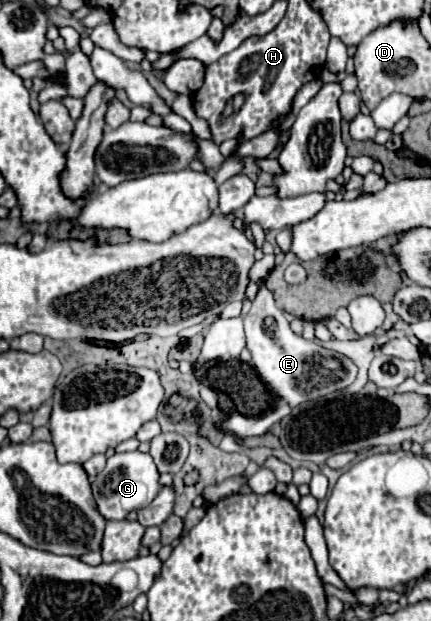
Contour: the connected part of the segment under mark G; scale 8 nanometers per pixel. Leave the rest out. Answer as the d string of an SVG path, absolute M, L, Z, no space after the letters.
M139 450L125 452L125 454L113 454L107 460L105 470L91 484L91 488L93 488L97 508L107 520L125 520L125 516L129 512L149 506L153 502L155 494L159 494L159 490L161 490L159 470L157 470L153 458Z

